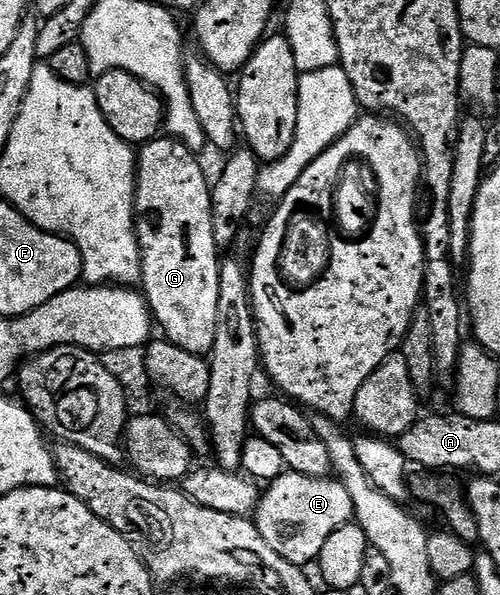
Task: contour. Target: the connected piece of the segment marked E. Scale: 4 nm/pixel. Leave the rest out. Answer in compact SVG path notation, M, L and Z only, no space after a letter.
M285 470L263 488L254 522L266 545L274 549L278 558L304 569L307 563L315 564L319 560L322 545L326 545L330 533L353 522L355 514L350 493L346 493L344 486L335 478L315 479L297 471Z

